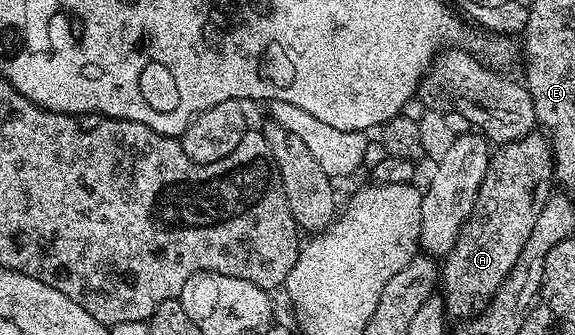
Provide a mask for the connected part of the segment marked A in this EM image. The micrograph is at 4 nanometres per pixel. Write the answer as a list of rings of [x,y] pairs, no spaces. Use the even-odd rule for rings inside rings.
[[[529,134],[520,140],[511,140],[509,144],[501,144],[488,157],[486,178],[482,178],[482,186],[478,190],[478,198],[474,202],[474,210],[470,218],[462,226],[456,239],[456,249],[448,259],[448,269],[442,273],[445,288],[448,288],[444,298],[444,307],[451,308],[457,315],[475,311],[487,299],[499,283],[504,272],[511,267],[520,250],[528,231],[531,231],[532,221],[536,212],[546,206],[546,202],[554,193],[554,165],[552,162],[552,145],[547,135]]]

